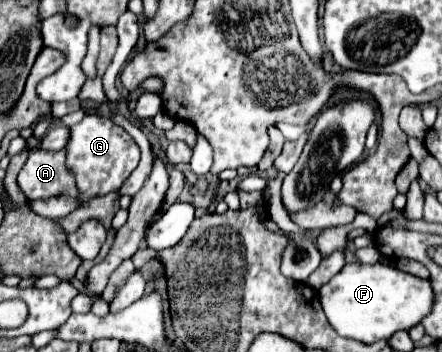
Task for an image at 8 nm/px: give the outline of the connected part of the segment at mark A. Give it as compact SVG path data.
M30 149L28 159L18 175L22 193L34 201L50 195L74 195L74 175L66 169L66 151Z

